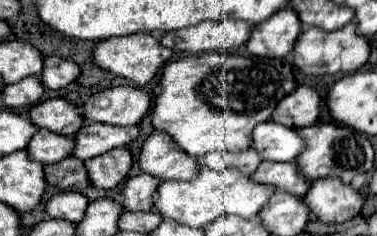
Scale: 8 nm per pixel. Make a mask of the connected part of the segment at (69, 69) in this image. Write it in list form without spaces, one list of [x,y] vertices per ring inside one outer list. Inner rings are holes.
[[[56,55],[44,59],[42,83],[46,89],[62,89],[80,77],[80,67],[74,61],[60,59]]]

